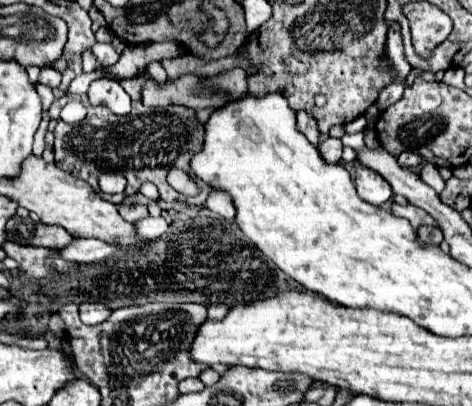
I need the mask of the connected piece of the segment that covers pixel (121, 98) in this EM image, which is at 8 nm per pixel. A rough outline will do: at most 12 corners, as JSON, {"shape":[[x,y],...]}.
{"shape":[[117,80],[91,82],[91,104],[105,104],[117,116],[131,110],[129,94]]}

